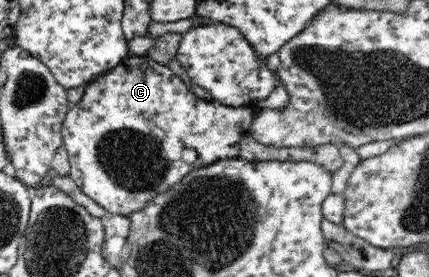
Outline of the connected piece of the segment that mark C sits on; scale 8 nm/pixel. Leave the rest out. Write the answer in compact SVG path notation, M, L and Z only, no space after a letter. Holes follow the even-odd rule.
M146 55L126 56L120 65L91 80L88 86L86 86L81 100L72 109L68 110L61 132L63 144L68 151L70 161L70 172L68 175L74 179L74 182L86 196L89 196L94 202L105 208L108 214L120 214L128 217L133 212L144 208L155 195L166 192L172 185L180 182L191 170L208 166L208 164L218 160L240 157L240 143L249 134L255 108L253 106L229 107L220 101L200 99L188 88L189 86L184 84L184 81L177 77L169 67L159 64L152 57ZM184 148L192 148L194 152L197 152L197 160L193 164L187 164L182 159L182 150Z

